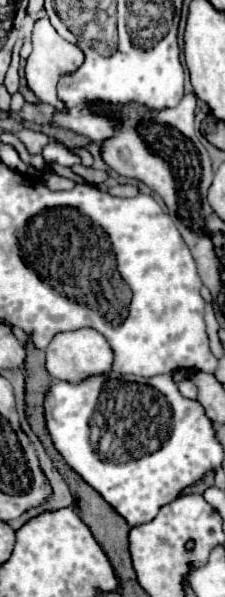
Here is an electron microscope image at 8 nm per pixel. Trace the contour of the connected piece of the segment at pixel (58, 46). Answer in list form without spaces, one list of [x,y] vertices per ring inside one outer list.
[[[47,17],[35,21],[31,41],[33,41],[33,51],[31,51],[31,55],[27,59],[27,65],[25,65],[27,85],[37,95],[37,99],[41,99],[41,101],[45,101],[49,105],[59,105],[59,101],[55,101],[55,85],[59,81],[59,75],[61,73],[73,73],[83,63],[83,51],[77,45],[65,41],[53,29],[53,25],[49,23]]]

